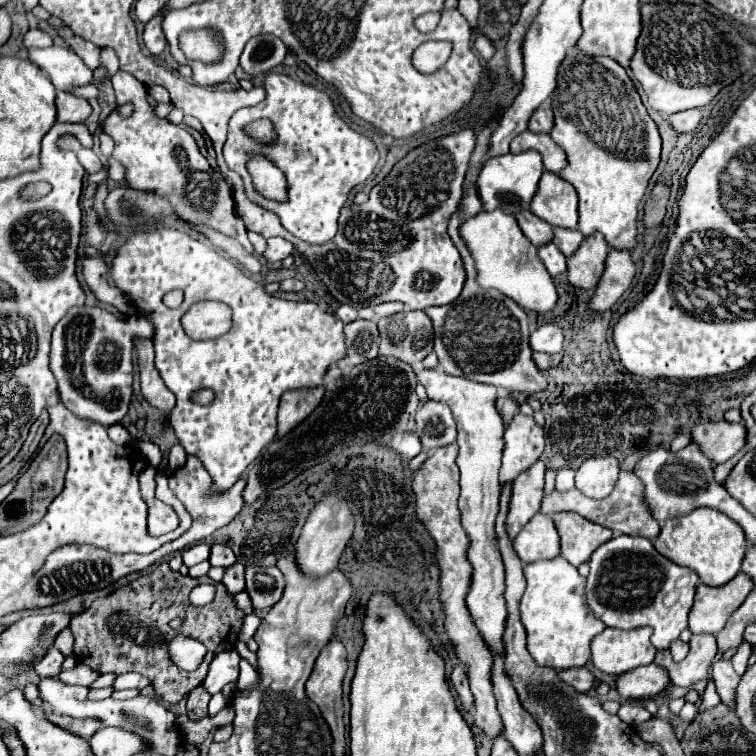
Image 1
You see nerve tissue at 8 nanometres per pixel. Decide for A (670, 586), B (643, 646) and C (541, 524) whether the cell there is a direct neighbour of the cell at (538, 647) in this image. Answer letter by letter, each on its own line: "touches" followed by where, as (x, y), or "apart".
A: touches (590, 607)
B: touches (591, 642)
C: touches (542, 559)

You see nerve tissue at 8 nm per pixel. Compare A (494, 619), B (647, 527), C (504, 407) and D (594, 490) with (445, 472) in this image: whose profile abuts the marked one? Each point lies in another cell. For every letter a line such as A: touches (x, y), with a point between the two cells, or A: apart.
A: touches (467, 551)
B: apart
C: apart
D: apart

